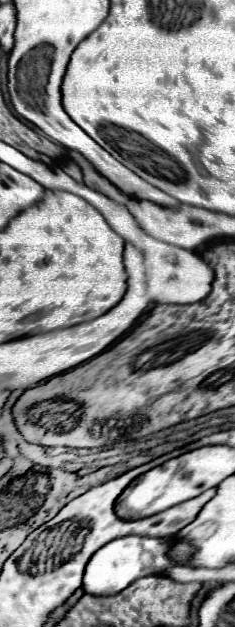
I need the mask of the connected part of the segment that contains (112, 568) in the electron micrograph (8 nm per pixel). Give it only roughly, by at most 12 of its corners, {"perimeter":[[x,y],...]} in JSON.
{"perimeter":[[121,537],[87,563],[83,589],[117,595],[175,563],[171,543]]}

